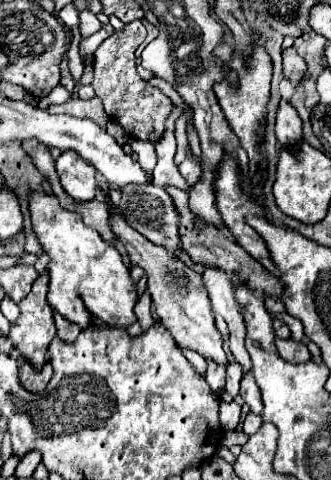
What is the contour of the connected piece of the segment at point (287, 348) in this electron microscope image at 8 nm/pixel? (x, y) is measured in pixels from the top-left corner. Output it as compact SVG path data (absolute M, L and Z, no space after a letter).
M277 338L277 340L275 340L275 350L277 350L277 354L279 354L283 360L287 360L287 362L299 364L299 362L311 360L311 354L309 354L307 346L305 346L303 342L295 342L295 340L291 340L291 338L289 338L289 340Z

